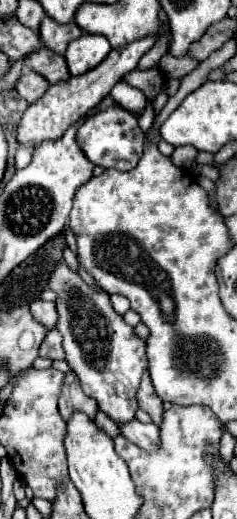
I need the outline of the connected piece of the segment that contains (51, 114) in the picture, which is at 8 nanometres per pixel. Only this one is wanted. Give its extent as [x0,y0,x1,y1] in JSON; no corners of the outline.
[17,36,157,144]

